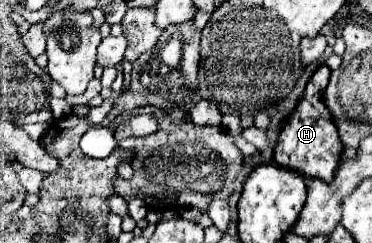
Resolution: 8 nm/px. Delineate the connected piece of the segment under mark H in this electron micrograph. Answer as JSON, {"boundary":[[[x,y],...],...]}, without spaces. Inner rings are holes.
{"boundary":[[[323,64],[319,66],[313,76],[309,78],[297,108],[285,118],[281,120],[281,132],[275,144],[275,154],[273,160],[289,170],[295,170],[303,176],[311,176],[311,178],[323,178],[325,182],[331,182],[335,176],[335,170],[339,166],[339,158],[343,152],[343,144],[339,140],[337,128],[333,124],[333,118],[323,102],[323,92],[327,86],[331,70]]]}

